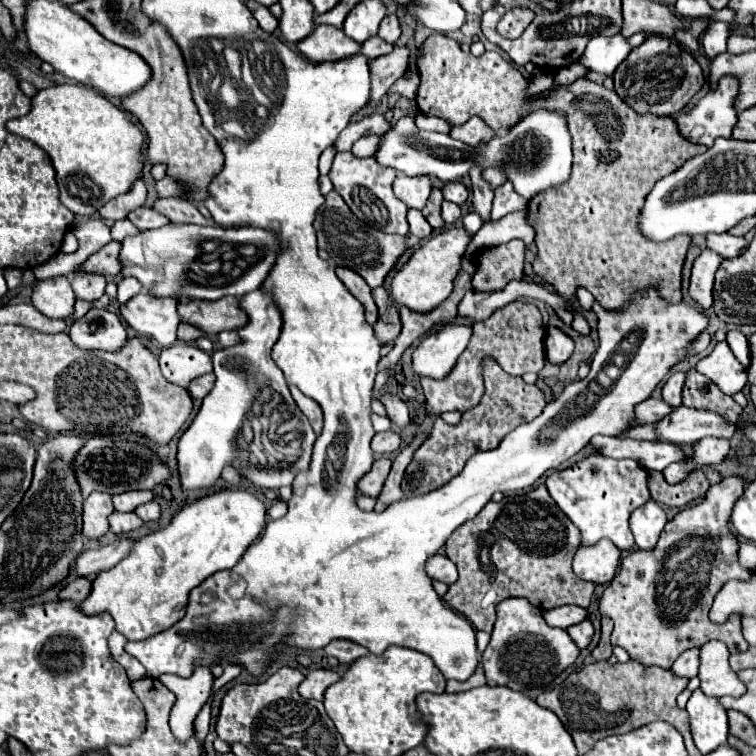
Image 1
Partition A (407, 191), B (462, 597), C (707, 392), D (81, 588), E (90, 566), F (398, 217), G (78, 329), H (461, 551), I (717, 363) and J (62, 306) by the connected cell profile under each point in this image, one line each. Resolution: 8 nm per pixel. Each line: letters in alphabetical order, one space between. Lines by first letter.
A
B H
C
D
E
F
G
I
J

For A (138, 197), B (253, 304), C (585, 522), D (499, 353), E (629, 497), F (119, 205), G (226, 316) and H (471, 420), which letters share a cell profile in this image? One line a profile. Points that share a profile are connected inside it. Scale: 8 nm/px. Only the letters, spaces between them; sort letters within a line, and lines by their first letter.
A F
B
C E
D
G
H

